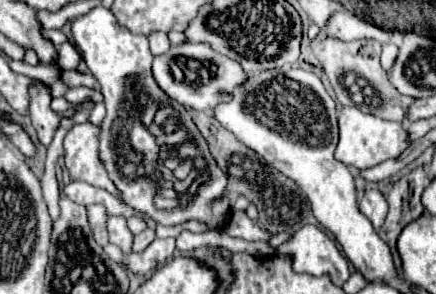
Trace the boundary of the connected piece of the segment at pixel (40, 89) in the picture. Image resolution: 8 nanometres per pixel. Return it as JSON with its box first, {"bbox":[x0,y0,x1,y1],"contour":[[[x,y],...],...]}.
{"bbox":[30,83,76,145],"contour":[[[38,83],[30,89],[30,119],[32,119],[32,125],[36,129],[36,135],[38,135],[38,141],[42,145],[50,145],[52,139],[54,139],[54,133],[56,129],[60,127],[60,119],[62,117],[72,117],[76,111],[66,111],[66,113],[54,113],[50,109],[50,87],[46,87],[44,83]]]}

